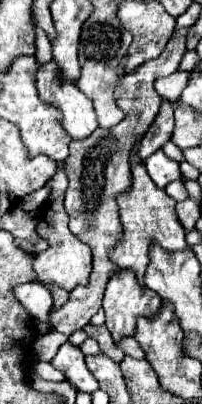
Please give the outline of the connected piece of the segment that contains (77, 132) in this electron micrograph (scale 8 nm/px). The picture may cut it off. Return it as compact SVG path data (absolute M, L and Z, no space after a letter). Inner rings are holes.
M55 61L39 65L35 73L35 83L39 99L51 103L61 111L61 125L71 135L71 139L87 139L97 129L97 117L91 99L87 99L77 89L77 85L65 83L61 79Z

